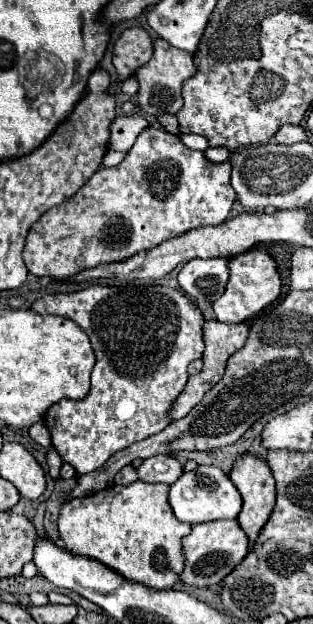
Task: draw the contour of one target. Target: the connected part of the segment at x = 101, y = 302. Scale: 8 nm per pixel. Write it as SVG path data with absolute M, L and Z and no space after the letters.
M93 284L79 292L47 294L33 302L31 310L39 314L57 314L79 324L81 330L89 336L97 358L87 396L81 400L63 398L45 414L45 426L51 434L53 448L59 452L63 462L77 470L77 474L89 474L101 468L119 450L125 450L127 446L161 432L169 424L167 412L189 378L187 366L191 360L201 358L203 354L203 314L185 294L169 286Z

